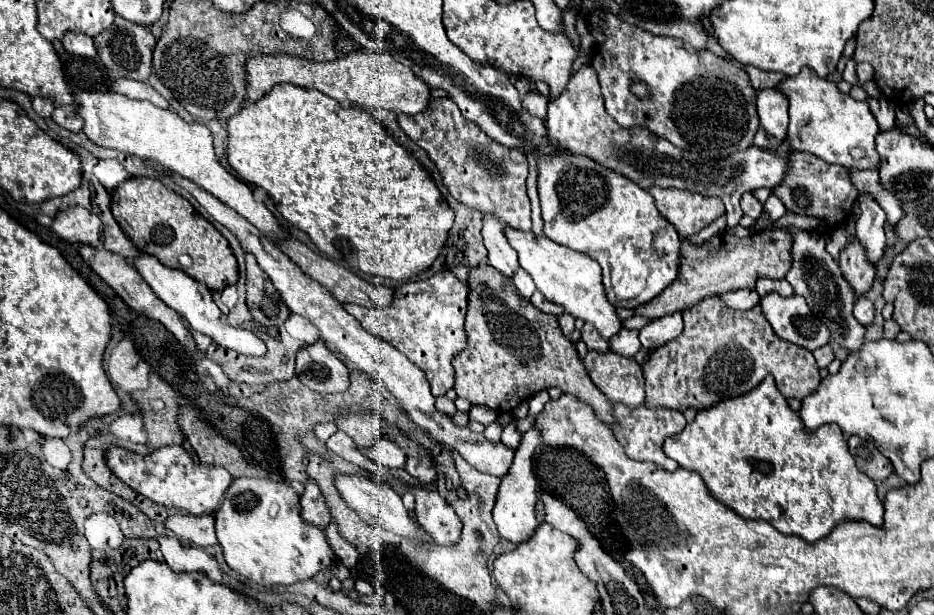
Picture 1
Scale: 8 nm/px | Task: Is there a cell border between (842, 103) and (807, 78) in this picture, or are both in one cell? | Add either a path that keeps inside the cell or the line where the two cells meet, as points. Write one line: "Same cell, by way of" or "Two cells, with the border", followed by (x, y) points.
Same cell, by way of (830, 89), (809, 86)

